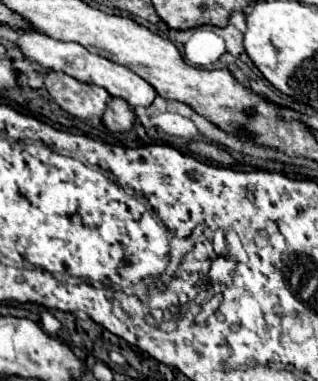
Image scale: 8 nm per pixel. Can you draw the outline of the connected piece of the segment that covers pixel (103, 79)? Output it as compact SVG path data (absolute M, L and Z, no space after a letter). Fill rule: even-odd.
M18 32L18 46L22 48L22 52L30 58L36 60L38 64L42 64L44 68L50 70L62 70L70 76L76 76L76 80L80 82L88 82L88 84L96 84L102 86L110 92L110 96L118 96L124 98L132 108L136 106L150 106L154 102L154 98L158 96L156 90L152 88L152 84L148 84L144 78L140 78L136 72L104 58L104 56L96 56L92 52L88 52L86 48L80 48L80 44L68 44L68 42L60 42L60 40L52 40L50 36L44 36L40 32Z

